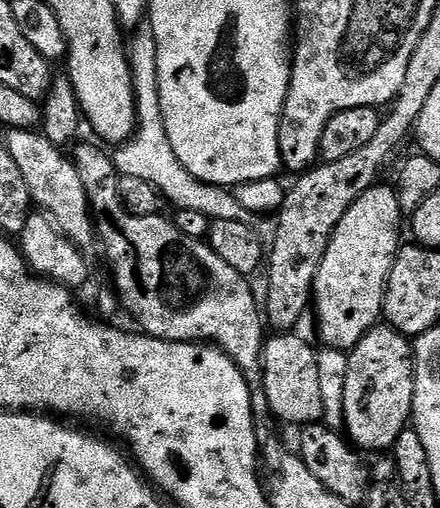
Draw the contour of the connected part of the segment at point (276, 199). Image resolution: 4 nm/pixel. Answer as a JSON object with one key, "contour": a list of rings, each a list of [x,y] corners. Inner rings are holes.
{"contour":[[[141,22],[134,30],[130,40],[128,63],[132,65],[132,85],[136,95],[136,131],[130,139],[115,149],[116,170],[120,176],[137,176],[150,182],[164,196],[173,209],[198,210],[206,214],[209,221],[216,219],[234,219],[247,221],[248,212],[254,214],[274,214],[284,201],[285,189],[274,178],[262,179],[254,183],[239,184],[233,193],[216,184],[203,184],[174,154],[170,138],[166,138],[166,122],[162,118],[162,98],[158,94],[158,46],[154,42],[154,30],[151,23]]]}

